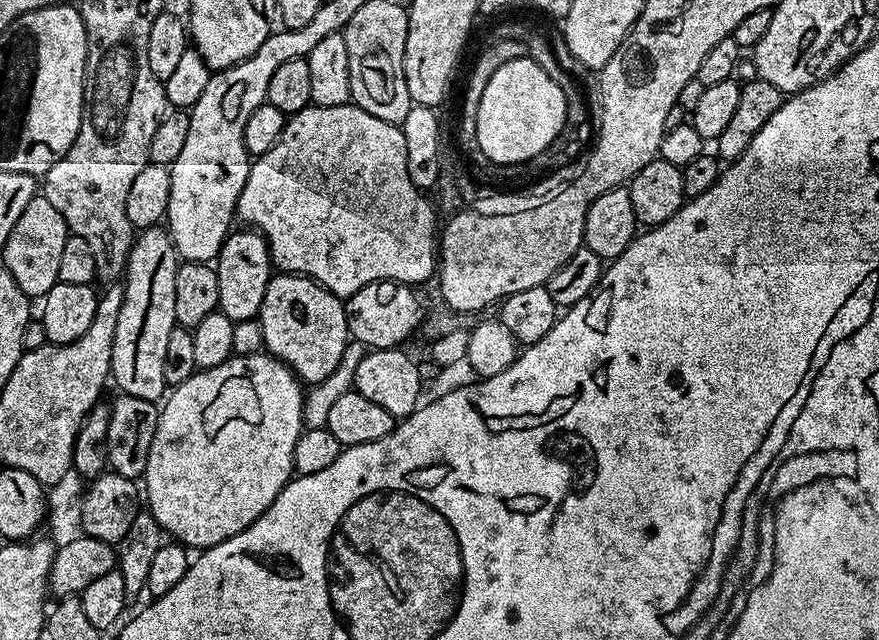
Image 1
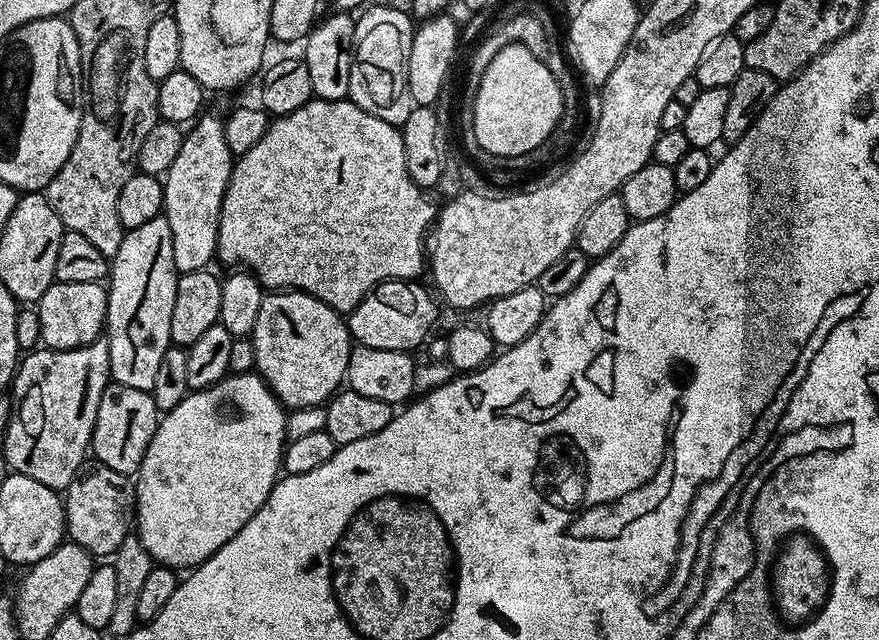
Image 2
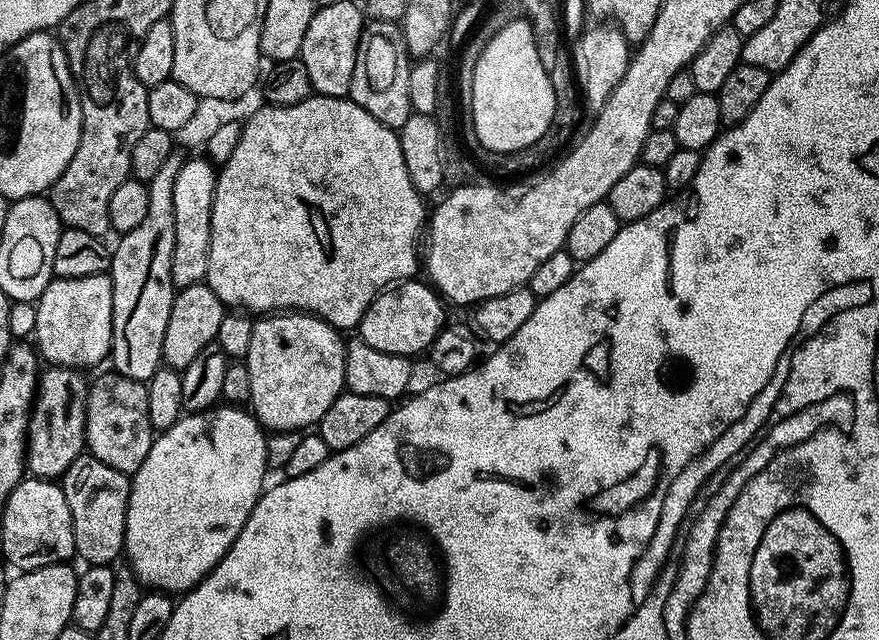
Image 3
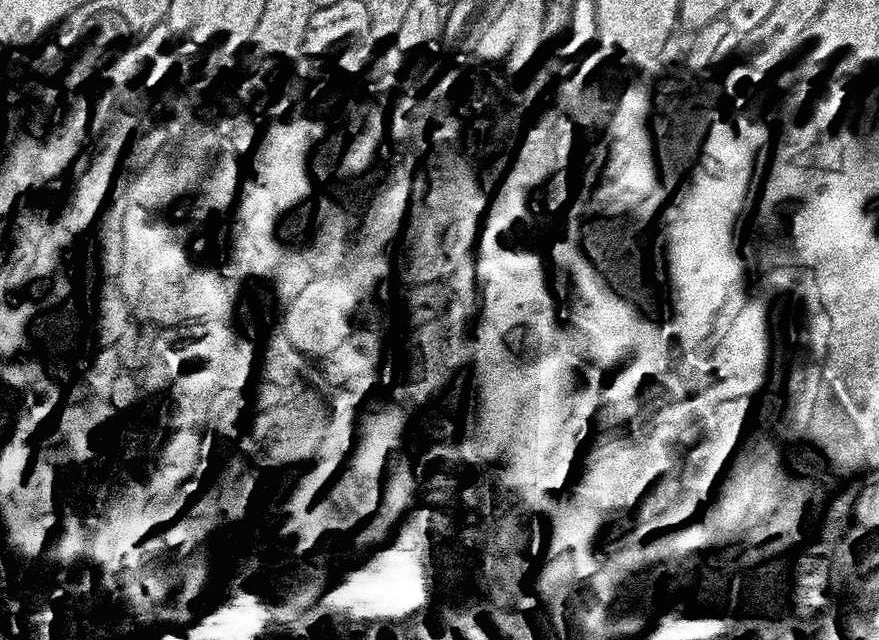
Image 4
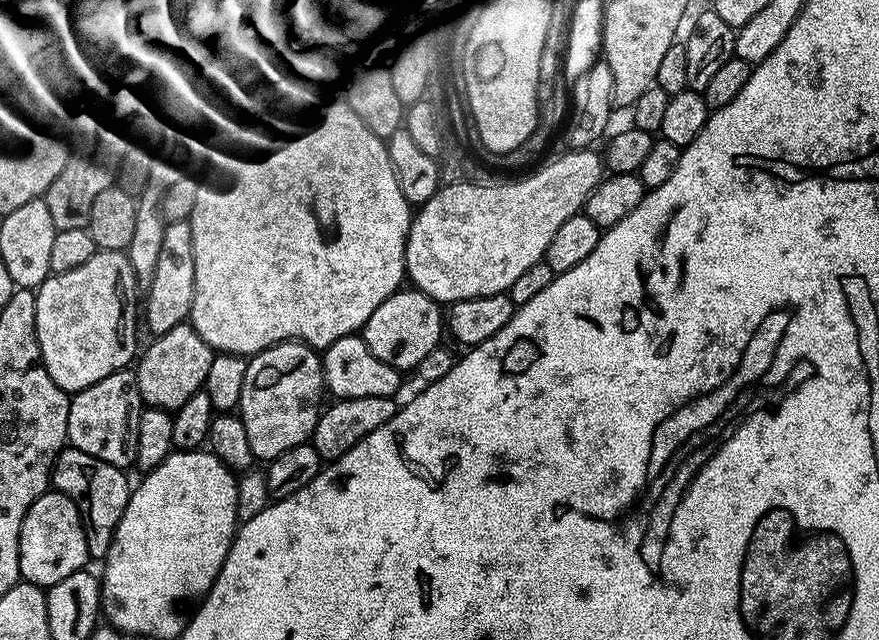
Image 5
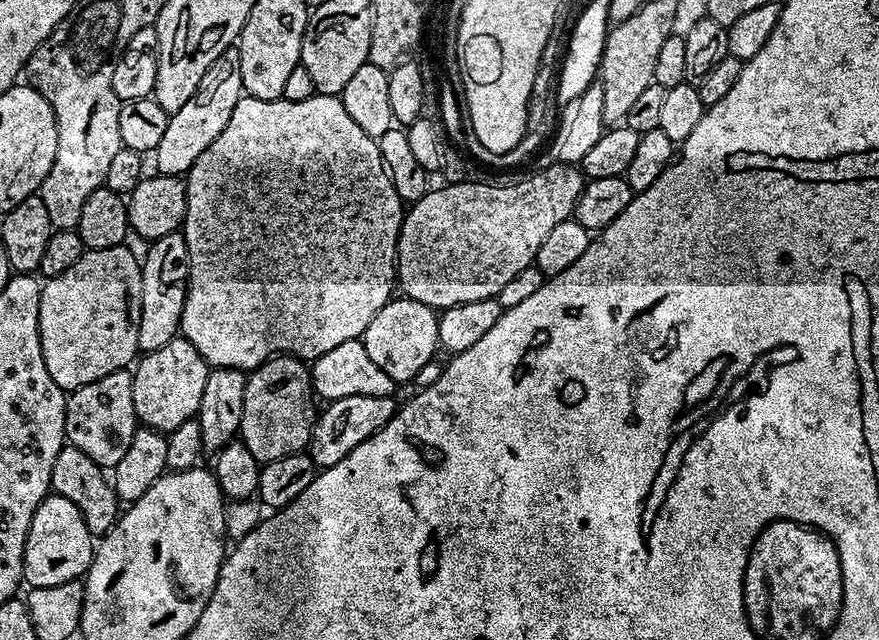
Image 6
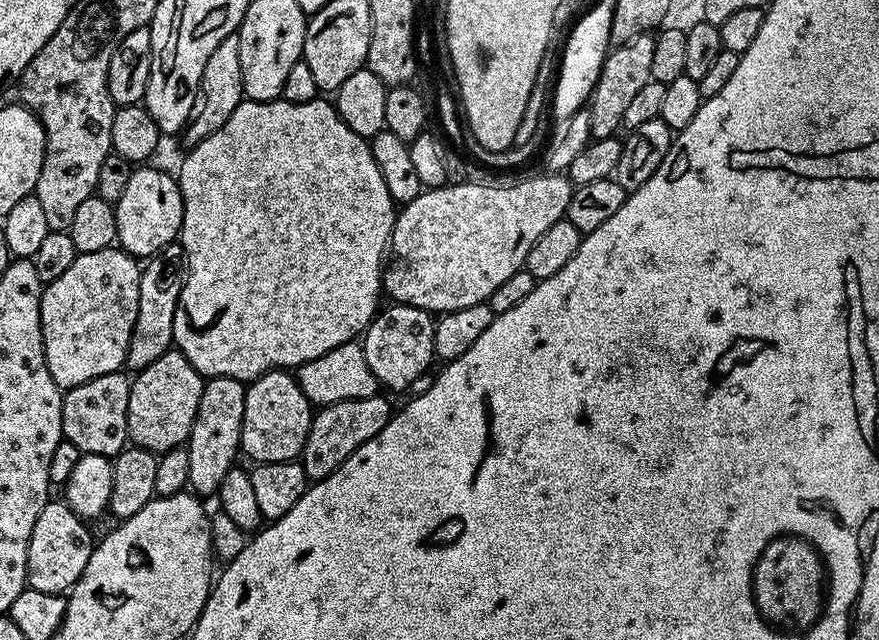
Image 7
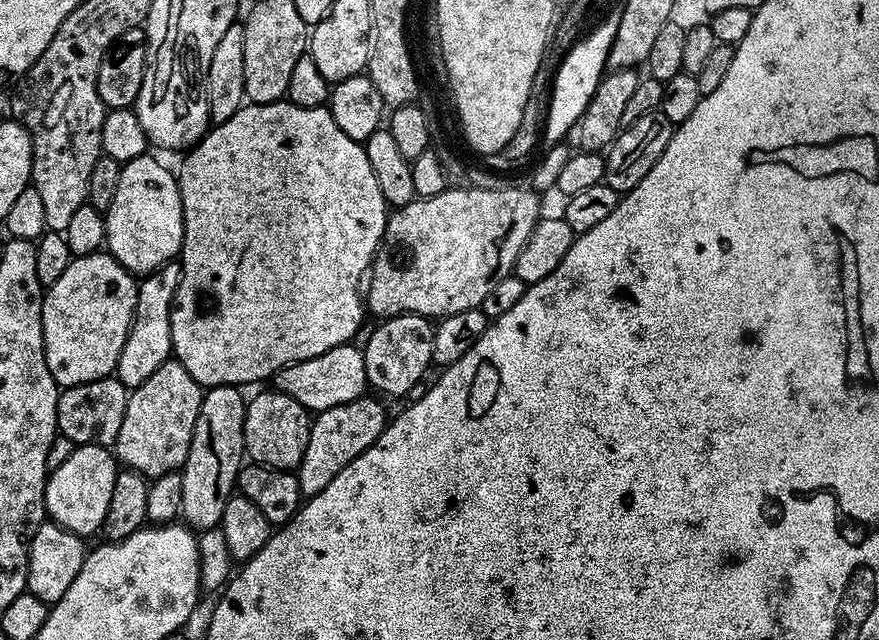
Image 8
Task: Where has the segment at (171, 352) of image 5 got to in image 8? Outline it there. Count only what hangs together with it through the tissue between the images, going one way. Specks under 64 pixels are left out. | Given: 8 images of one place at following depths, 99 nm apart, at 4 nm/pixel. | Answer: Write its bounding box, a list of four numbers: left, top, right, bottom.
[114,358,205,478]

